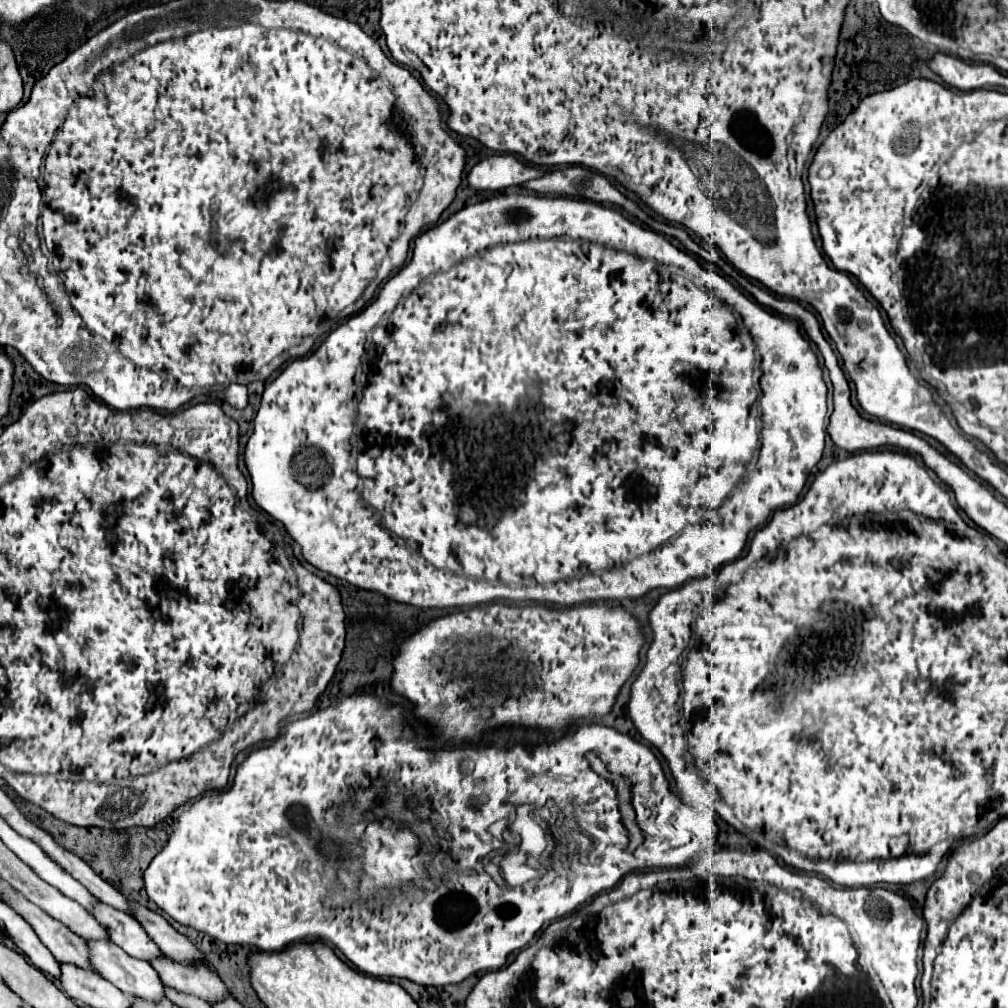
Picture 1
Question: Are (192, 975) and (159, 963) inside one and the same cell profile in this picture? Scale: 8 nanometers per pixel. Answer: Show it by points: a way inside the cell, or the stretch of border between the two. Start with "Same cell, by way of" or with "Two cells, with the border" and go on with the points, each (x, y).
Same cell, by way of (176, 971)

